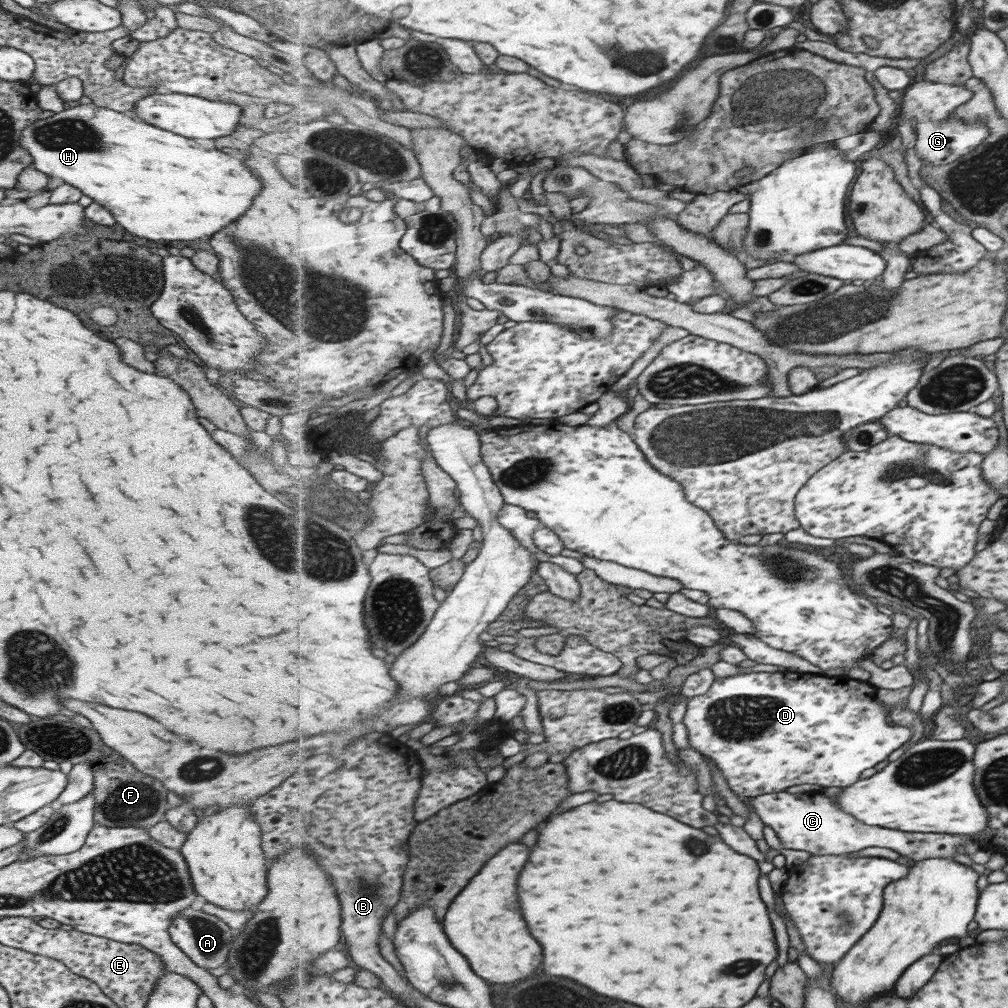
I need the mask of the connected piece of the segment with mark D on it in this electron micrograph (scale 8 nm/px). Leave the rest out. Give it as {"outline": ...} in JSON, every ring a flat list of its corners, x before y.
{"outline":[[798,670,791,673,785,672,785,674,777,671,774,673,745,673,730,676,729,678,717,678,707,694,689,699,683,722,688,728,690,746,717,763,719,770,721,770,728,782,728,786,740,799,784,792,787,788,799,786,799,784,817,784,820,787,827,788,829,786,837,786,837,788,843,790,861,781,861,774,865,770,881,764,883,760,888,760,892,752,901,749,907,740,913,738,912,728,897,724,894,726,889,725,889,722,887,722,887,710,885,710,885,706,881,704,881,701,877,699,877,696,878,688,871,682,855,679,850,680,847,675,841,676,840,674,834,677,828,677,823,674,800,673]]}

